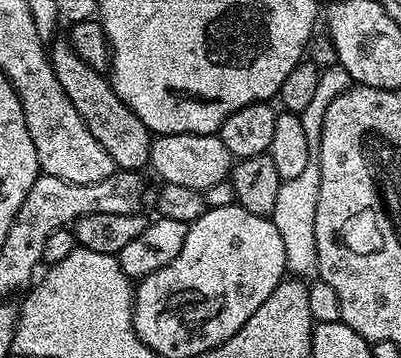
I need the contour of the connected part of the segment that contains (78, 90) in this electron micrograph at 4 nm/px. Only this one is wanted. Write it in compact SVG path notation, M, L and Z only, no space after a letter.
M56 38L50 44L49 58L57 81L61 81L61 89L65 89L65 97L73 101L73 109L81 113L85 125L89 125L89 133L93 133L101 149L113 157L116 168L120 171L142 172L142 167L146 168L151 162L152 128L143 123L141 117L137 117L137 113L133 113L133 109L121 101L121 97L117 97L111 88L110 78L104 72L85 65L85 61L77 57L66 38Z

